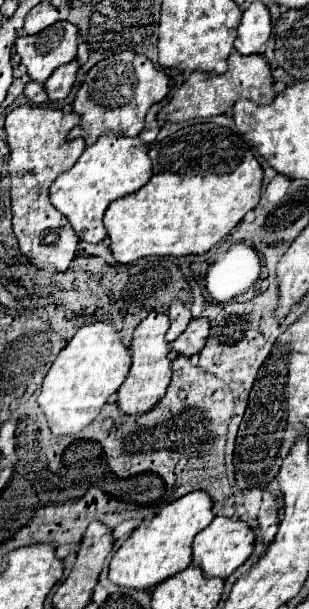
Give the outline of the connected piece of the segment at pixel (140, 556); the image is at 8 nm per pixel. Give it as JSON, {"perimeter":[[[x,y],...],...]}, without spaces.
{"perimeter":[[[192,491],[182,499],[164,505],[158,515],[154,515],[150,521],[142,521],[118,547],[108,567],[108,579],[120,587],[152,589],[164,579],[180,573],[180,569],[186,569],[192,563],[194,535],[208,527],[212,519],[212,499],[204,491]]]}

